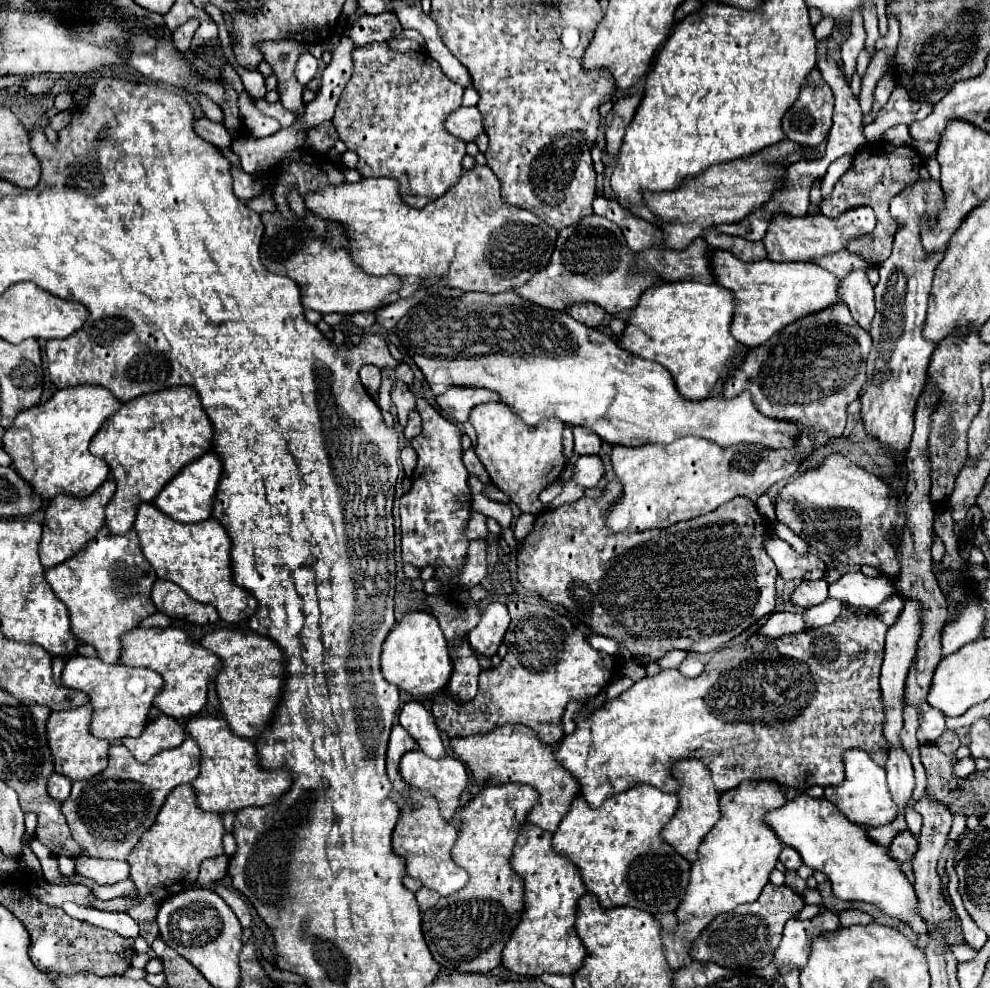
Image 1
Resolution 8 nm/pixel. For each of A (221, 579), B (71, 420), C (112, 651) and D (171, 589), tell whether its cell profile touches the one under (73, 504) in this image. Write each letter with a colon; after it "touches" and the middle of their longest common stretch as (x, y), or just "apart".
A: apart
B: touches (76, 496)
C: touches (77, 552)
D: apart

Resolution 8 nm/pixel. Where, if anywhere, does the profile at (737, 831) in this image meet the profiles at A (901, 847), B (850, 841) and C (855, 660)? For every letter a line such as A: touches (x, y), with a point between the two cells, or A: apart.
A: apart
B: touches (772, 828)
C: touches (753, 781)

